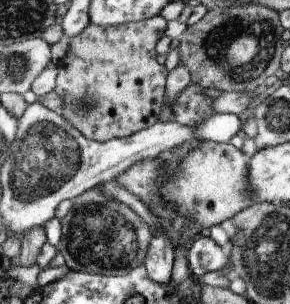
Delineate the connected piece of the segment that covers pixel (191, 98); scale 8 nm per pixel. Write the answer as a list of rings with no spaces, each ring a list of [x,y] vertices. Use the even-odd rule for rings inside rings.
[[[189,82],[174,100],[162,101],[159,122],[175,122],[182,126],[199,126],[214,113],[213,100],[201,92],[198,85]]]

